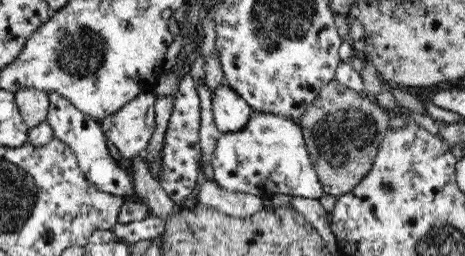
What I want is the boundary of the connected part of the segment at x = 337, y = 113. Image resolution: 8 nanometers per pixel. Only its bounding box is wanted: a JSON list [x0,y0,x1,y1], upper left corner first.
[297,79,390,197]

